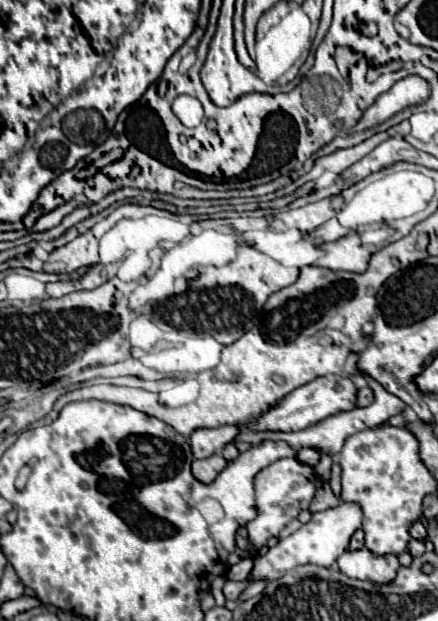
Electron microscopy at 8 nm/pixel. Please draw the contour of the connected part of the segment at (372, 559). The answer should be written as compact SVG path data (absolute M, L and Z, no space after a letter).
M347 549L337 559L339 569L353 579L365 579L371 583L389 583L399 569L399 561L395 555L375 555L369 549Z

